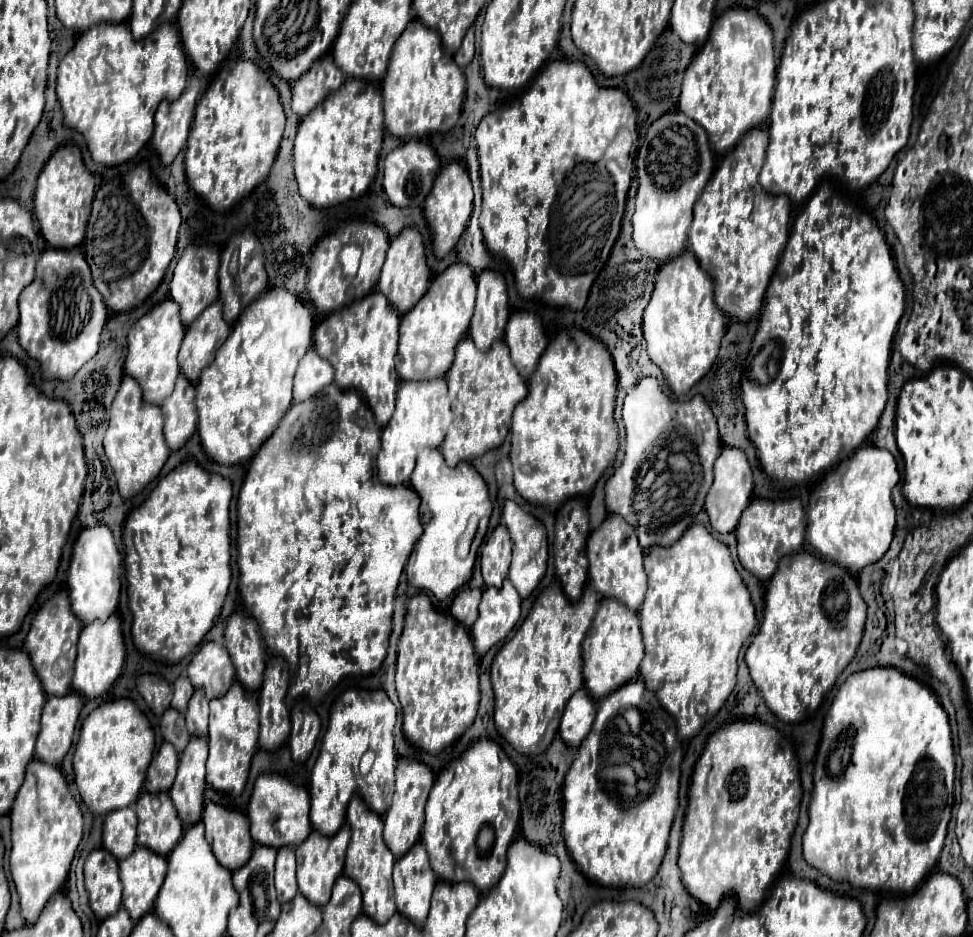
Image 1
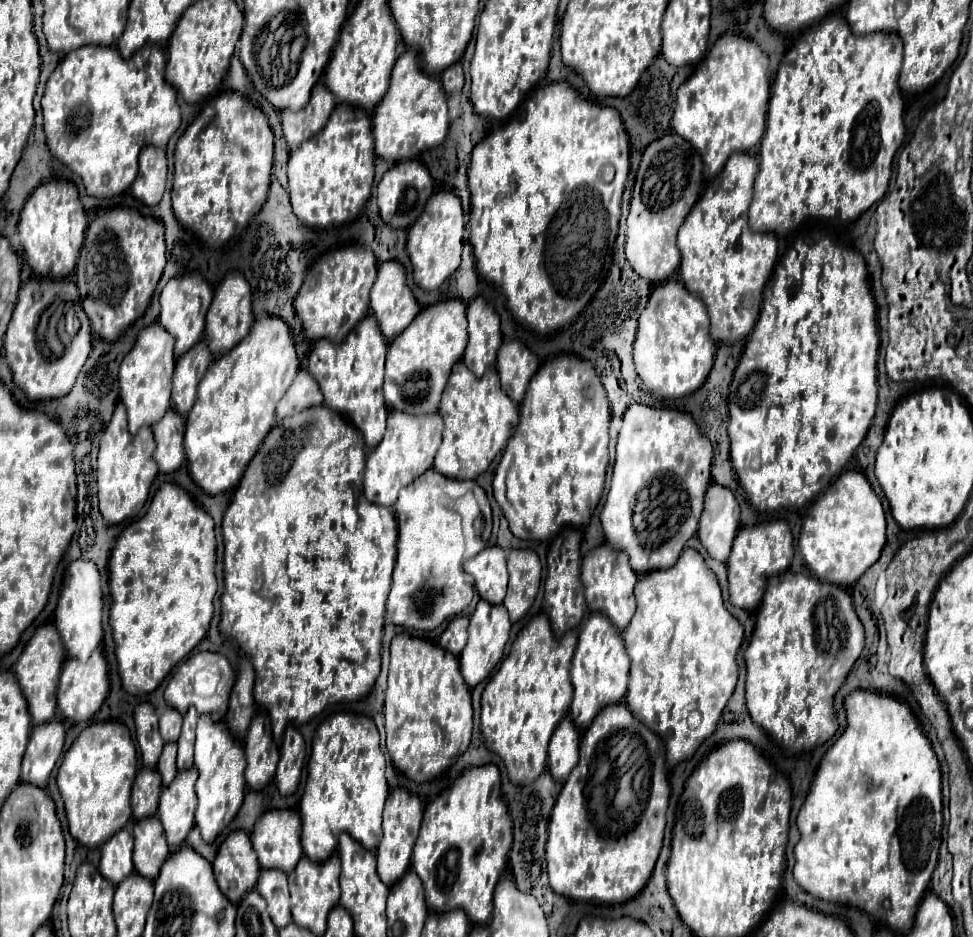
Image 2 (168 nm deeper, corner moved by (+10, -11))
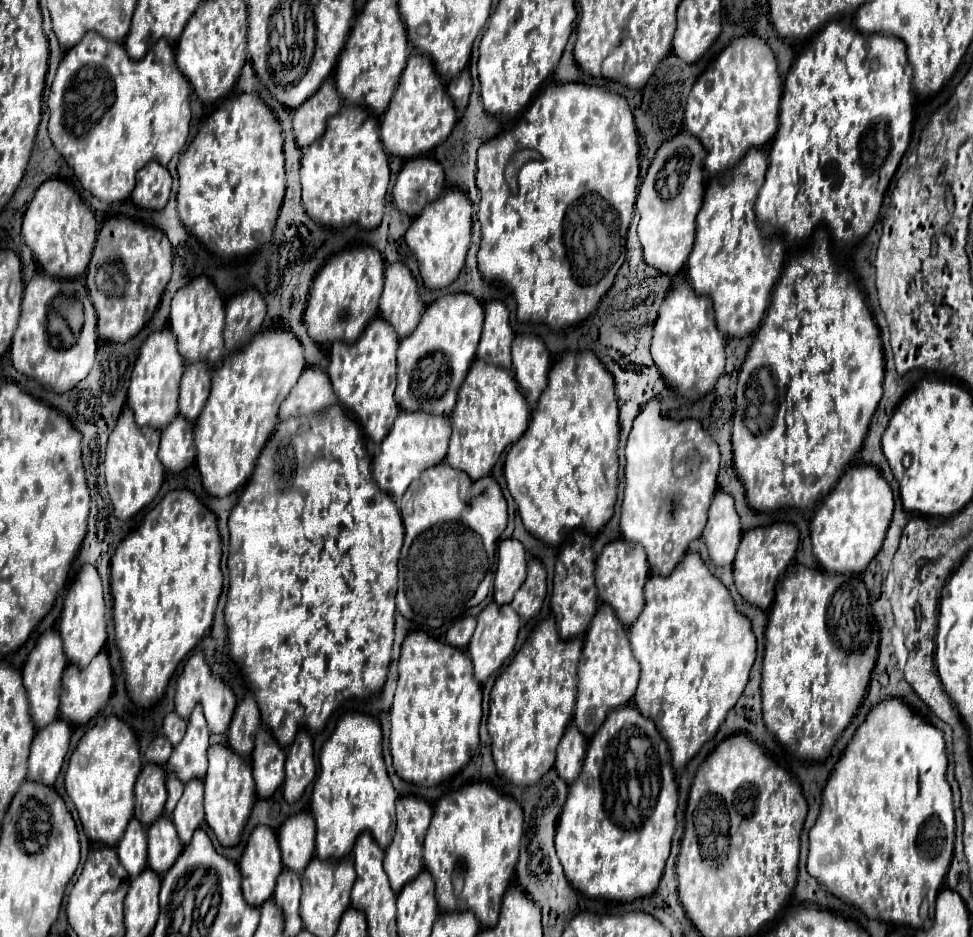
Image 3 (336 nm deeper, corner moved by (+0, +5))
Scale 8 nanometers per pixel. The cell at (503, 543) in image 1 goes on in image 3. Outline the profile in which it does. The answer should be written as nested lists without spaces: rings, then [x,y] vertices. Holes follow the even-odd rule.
[[[503,540],[499,542],[497,552],[497,574],[495,574],[495,602],[499,606],[511,604],[519,584],[527,578],[527,560],[525,548],[517,540]]]

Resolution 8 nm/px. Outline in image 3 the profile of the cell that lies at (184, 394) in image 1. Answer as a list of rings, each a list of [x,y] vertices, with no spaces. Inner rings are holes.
[[[177,416],[163,432],[161,432],[161,448],[159,462],[167,472],[179,474],[195,460],[195,444],[193,444],[193,426]]]

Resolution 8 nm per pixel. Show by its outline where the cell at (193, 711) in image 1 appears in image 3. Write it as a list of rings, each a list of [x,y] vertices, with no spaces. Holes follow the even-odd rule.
[[[197,706],[189,718],[185,738],[173,748],[167,760],[167,774],[175,774],[183,784],[207,774],[207,750],[209,750],[209,728],[201,706]]]

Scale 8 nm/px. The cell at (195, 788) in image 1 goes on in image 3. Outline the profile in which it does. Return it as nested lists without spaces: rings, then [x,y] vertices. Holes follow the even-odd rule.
[[[195,778],[189,784],[185,784],[185,792],[173,812],[173,824],[175,824],[177,834],[185,846],[191,842],[193,832],[203,824],[203,820],[205,820],[203,782]]]

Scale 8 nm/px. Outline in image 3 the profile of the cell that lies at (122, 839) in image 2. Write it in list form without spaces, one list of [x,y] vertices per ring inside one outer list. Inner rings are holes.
[[[133,818],[115,850],[129,876],[139,876],[139,872],[147,868],[147,828],[137,818]]]

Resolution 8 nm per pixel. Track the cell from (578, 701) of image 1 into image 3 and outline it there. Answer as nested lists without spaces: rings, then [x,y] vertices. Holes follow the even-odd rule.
[[[571,724],[557,746],[557,760],[555,760],[555,770],[559,772],[559,776],[563,776],[563,780],[567,780],[567,784],[573,784],[575,776],[579,776],[585,750],[587,740],[575,728],[575,724]]]

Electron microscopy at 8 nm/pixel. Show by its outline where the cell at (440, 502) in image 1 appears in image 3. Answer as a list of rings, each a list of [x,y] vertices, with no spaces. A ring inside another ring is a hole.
[[[445,462],[415,480],[399,504],[405,540],[399,558],[397,610],[411,622],[441,628],[481,604],[497,568],[497,542],[507,526],[507,502],[495,478],[471,482]]]

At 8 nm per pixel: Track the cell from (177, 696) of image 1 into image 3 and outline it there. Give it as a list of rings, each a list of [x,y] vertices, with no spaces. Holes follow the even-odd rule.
[[[171,712],[165,722],[163,722],[163,736],[171,742],[171,746],[177,746],[181,742],[181,738],[185,736],[187,730],[187,722],[183,718],[179,718],[175,712]]]

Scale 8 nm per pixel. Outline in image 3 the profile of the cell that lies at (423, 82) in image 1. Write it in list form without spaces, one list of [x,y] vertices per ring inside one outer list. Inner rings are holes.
[[[419,54],[409,58],[407,68],[399,80],[399,88],[395,90],[395,96],[381,118],[381,142],[385,150],[403,160],[423,156],[447,140],[455,120],[457,110],[453,100],[447,96],[439,74],[435,72],[433,60]]]

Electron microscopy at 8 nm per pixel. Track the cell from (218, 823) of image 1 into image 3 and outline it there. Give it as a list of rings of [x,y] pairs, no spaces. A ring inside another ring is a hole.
[[[257,826],[241,856],[243,896],[247,904],[259,908],[273,898],[277,876],[283,870],[277,834],[267,826]]]

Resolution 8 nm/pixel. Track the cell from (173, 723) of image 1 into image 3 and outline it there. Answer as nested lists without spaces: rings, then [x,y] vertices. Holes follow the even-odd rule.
[[[171,774],[167,778],[167,794],[169,794],[169,798],[167,798],[167,804],[165,804],[165,814],[167,814],[167,818],[171,818],[171,812],[175,810],[175,804],[179,802],[179,798],[183,794],[183,784],[177,780],[175,774]]]

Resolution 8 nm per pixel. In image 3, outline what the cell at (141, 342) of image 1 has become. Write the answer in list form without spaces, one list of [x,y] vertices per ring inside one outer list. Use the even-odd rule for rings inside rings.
[[[169,328],[149,334],[133,366],[131,386],[129,386],[129,396],[127,396],[127,408],[133,410],[135,422],[139,426],[151,426],[155,430],[163,430],[177,416],[179,380],[183,374],[183,366],[185,366],[183,356],[179,356],[177,340]]]

